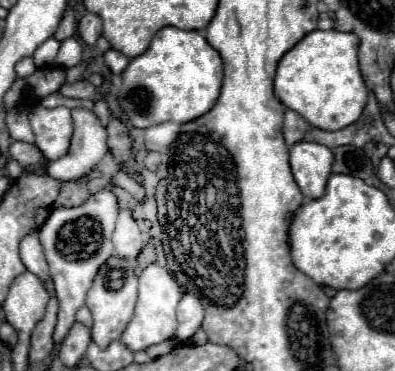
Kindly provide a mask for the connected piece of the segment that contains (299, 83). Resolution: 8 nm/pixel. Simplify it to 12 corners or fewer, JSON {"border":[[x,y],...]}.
{"border":[[312,31],[278,61],[274,95],[312,127],[362,115],[360,39]]}

